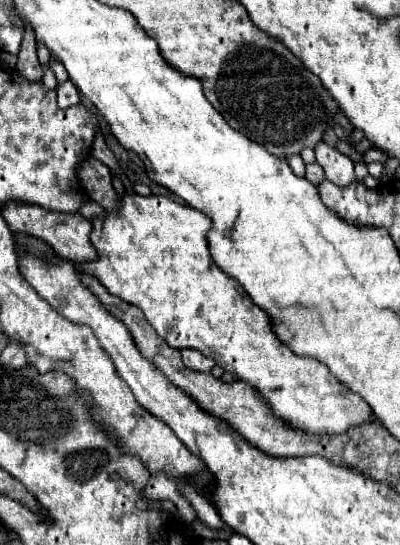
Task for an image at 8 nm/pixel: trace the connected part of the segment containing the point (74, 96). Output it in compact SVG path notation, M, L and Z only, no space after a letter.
M67 80L65 84L57 86L57 100L59 100L59 108L65 110L65 108L71 108L71 106L79 104L81 102L81 94L79 94L77 86L71 80Z

